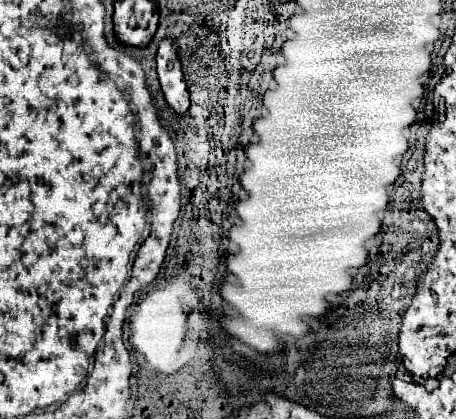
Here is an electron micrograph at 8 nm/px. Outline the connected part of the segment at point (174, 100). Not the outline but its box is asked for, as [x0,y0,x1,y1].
[156,40,190,116]

